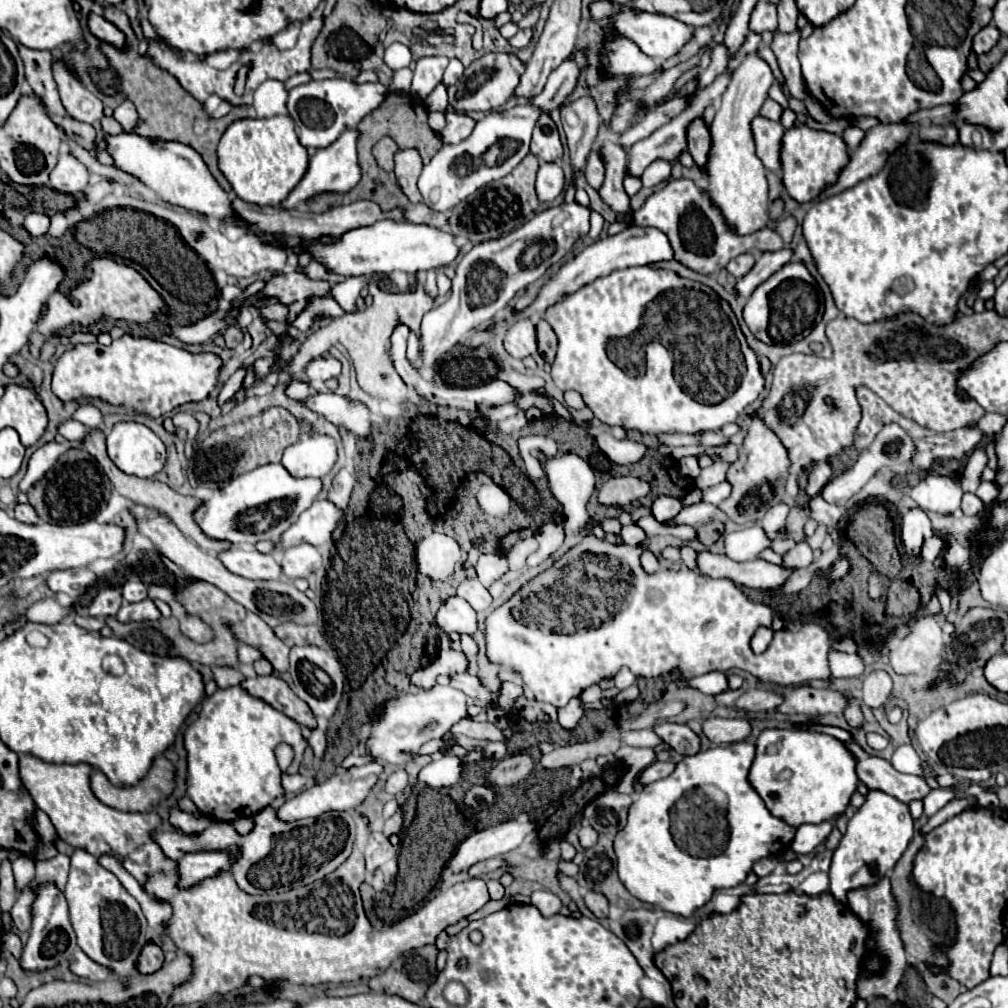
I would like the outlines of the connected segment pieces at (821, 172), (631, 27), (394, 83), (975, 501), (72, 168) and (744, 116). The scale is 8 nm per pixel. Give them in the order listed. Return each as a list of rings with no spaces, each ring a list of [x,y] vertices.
[[[795,125],[785,131],[781,141],[781,171],[783,187],[797,203],[807,203],[827,185],[837,181],[839,171],[847,165],[847,149],[839,135],[817,131],[807,125]]]
[[[609,1],[591,3],[591,15],[601,27],[613,27],[617,33],[635,41],[639,45],[639,49],[649,57],[669,59],[669,57],[677,55],[693,39],[693,31],[685,23],[681,23],[673,17],[665,17],[665,15],[657,15],[657,13],[625,13],[625,9],[629,9],[629,5],[619,7]]]
[[[409,67],[393,71],[389,91],[393,91],[393,93],[409,93],[409,89],[411,89],[411,79],[413,79],[413,71],[411,71]]]
[[[965,493],[965,495],[963,495],[961,509],[963,509],[963,513],[967,513],[967,515],[975,515],[975,513],[983,513],[983,511],[985,511],[985,505],[983,505],[983,501],[981,501],[977,495]]]
[[[61,153],[59,163],[51,173],[51,187],[59,193],[77,195],[87,187],[87,183],[89,183],[87,169],[75,157],[69,157],[69,153]]]
[[[757,51],[749,53],[735,69],[727,91],[723,93],[721,107],[711,123],[713,157],[709,157],[709,169],[705,169],[705,189],[711,201],[725,213],[725,219],[737,229],[737,233],[753,233],[769,221],[767,179],[761,159],[755,155],[755,143],[751,133],[751,119],[759,113],[767,91],[773,85],[771,67],[759,57]]]

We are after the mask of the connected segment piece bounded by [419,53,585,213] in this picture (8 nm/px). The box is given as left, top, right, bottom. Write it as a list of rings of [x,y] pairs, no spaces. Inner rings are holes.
[[[575,53],[573,59],[565,59],[547,79],[547,85],[543,93],[531,99],[527,105],[517,105],[507,111],[491,113],[483,119],[479,119],[473,127],[473,133],[463,139],[457,145],[443,145],[441,151],[431,159],[429,165],[423,167],[423,173],[419,177],[419,191],[423,195],[423,201],[437,211],[451,211],[455,205],[465,201],[471,193],[481,189],[483,185],[497,181],[505,175],[509,175],[529,153],[531,143],[531,131],[537,123],[537,117],[549,109],[561,107],[567,99],[567,95],[575,89],[579,69],[585,63],[583,53]],[[495,159],[495,163],[487,163]]]

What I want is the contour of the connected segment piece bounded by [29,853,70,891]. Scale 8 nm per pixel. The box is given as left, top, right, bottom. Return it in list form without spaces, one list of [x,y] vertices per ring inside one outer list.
[[[58,853],[57,857],[49,861],[37,861],[37,877],[29,885],[37,885],[37,881],[55,881],[60,891],[64,891],[68,877],[70,858],[66,854]]]

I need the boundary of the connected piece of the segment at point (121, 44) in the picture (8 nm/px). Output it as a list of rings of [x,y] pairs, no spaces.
[[[89,13],[89,29],[97,39],[113,45],[115,49],[125,49],[127,47],[125,35],[115,25],[111,25],[109,21],[105,21],[103,17],[99,17],[95,13]]]

